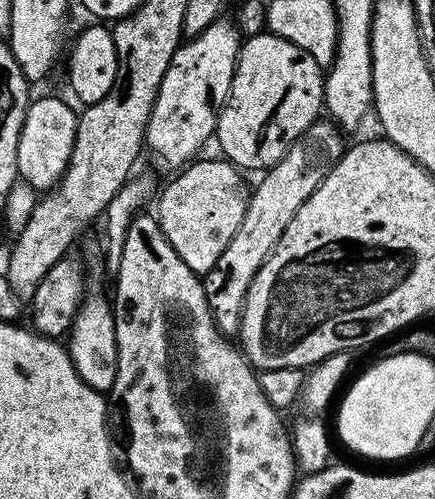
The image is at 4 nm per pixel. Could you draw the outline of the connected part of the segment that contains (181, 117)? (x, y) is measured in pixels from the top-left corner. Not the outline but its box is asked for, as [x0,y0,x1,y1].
[144,22,241,172]

